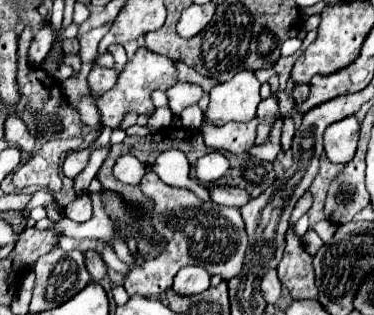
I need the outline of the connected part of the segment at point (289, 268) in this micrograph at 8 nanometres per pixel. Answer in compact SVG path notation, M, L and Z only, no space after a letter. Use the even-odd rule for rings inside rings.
M293 225L287 231L287 247L277 267L277 273L281 283L289 287L295 299L319 299L319 289L315 285L313 257L305 251L303 239L295 233Z

